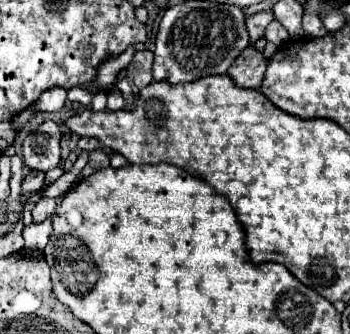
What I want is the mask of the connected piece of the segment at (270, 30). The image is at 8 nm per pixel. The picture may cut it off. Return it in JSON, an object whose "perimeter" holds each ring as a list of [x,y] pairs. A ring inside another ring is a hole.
{"perimeter":[[[271,21],[267,25],[267,29],[265,29],[265,39],[275,43],[275,45],[281,45],[281,43],[285,43],[289,39],[289,33],[287,33],[287,29],[279,21]]]}

